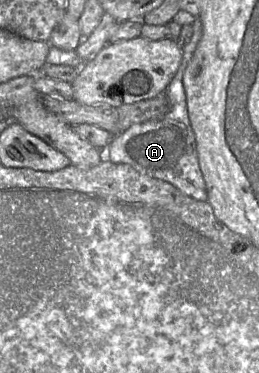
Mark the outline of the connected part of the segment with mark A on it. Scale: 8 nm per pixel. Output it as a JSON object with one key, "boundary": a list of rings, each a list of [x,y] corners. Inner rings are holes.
{"boundary":[[[199,16],[195,17],[192,27],[193,35],[183,46],[180,66],[164,92],[170,104],[168,113],[161,120],[131,125],[122,133],[113,136],[107,149],[99,150],[102,161],[128,164],[143,175],[171,183],[191,198],[207,201],[206,184],[198,162],[196,140],[188,117],[183,87],[185,69],[202,37],[202,22]]]}

